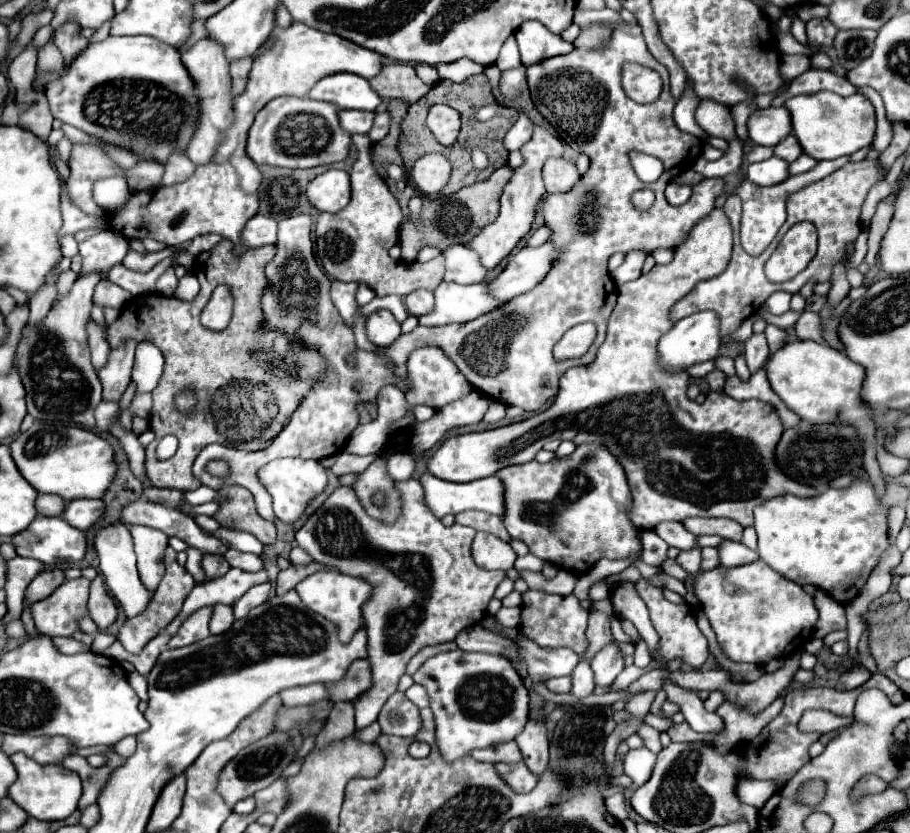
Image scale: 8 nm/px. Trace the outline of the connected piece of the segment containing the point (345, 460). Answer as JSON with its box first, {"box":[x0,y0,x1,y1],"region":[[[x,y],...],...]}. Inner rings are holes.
{"box":[333,452,377,476],"region":[[[341,452],[333,464],[333,474],[337,476],[343,476],[343,474],[349,474],[349,472],[357,472],[361,474],[373,460],[377,458],[377,454],[371,454],[371,456],[353,456],[353,454],[347,454],[347,452]]]}

